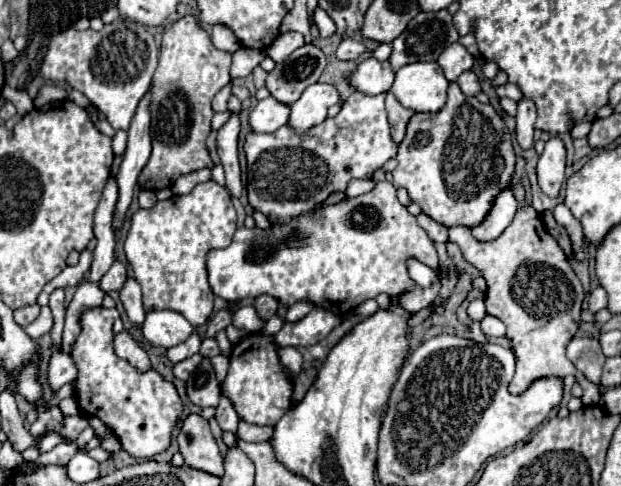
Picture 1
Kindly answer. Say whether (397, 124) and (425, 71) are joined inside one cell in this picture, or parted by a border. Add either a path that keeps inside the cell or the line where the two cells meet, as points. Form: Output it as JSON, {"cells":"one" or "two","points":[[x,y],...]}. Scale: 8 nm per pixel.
{"cells":"two","points":[[390,91],[395,95],[395,98],[399,101],[399,104],[401,104],[401,106],[411,109],[414,113]]}

